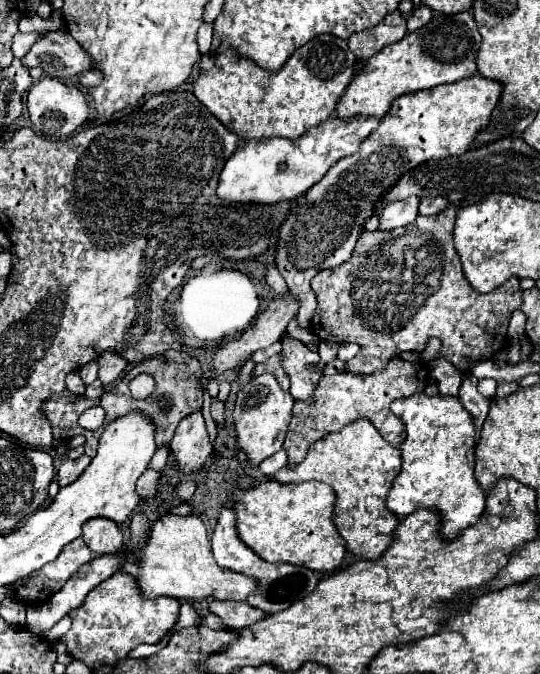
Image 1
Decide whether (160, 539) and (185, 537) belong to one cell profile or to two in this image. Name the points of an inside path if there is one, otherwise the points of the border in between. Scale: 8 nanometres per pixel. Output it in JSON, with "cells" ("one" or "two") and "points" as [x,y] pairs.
{"cells":"one","points":[[173,535]]}

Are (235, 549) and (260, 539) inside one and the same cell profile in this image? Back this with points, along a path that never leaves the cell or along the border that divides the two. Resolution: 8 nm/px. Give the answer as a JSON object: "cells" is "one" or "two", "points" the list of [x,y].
{"cells":"two","points":[[234,508],[236,531],[242,543],[246,544],[246,547],[255,551],[256,555],[259,555],[264,561],[292,564]]}

